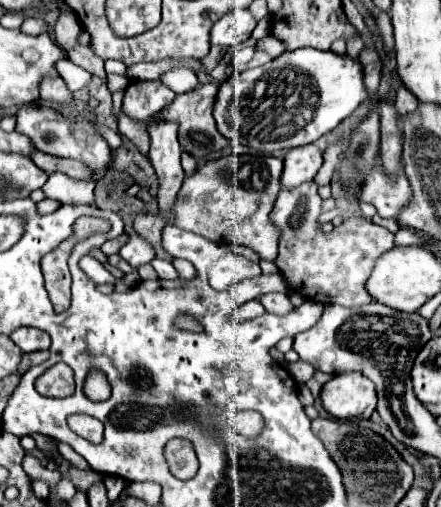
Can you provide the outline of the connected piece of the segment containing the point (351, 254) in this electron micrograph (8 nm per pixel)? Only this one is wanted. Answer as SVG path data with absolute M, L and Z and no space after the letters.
M306 182L296 190L280 190L270 214L270 220L280 230L276 266L290 290L300 294L304 300L348 308L370 304L372 298L366 290L366 278L370 278L378 256L396 246L394 234L362 216L352 217L332 231L324 232L318 224L322 198L316 188L314 182Z

